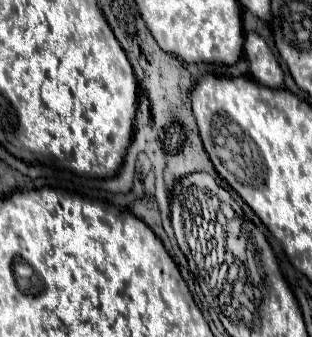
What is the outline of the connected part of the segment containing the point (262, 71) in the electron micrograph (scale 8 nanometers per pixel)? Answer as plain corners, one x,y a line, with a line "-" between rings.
248,32
244,38
244,56
250,64
250,72
254,80
268,88
282,86
282,68
274,58
270,46
256,34

